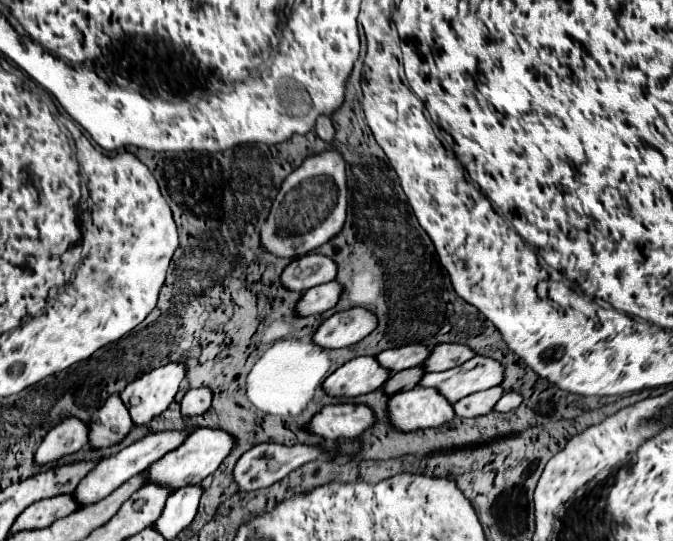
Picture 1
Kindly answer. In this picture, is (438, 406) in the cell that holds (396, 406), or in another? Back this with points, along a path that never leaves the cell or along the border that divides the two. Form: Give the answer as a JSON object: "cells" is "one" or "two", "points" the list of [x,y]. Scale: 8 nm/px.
{"cells":"one","points":[[395,401]]}

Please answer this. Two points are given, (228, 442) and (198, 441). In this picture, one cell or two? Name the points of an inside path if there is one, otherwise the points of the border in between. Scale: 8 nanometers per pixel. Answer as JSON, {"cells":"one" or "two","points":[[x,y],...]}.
{"cells":"one","points":[[213,442]]}

